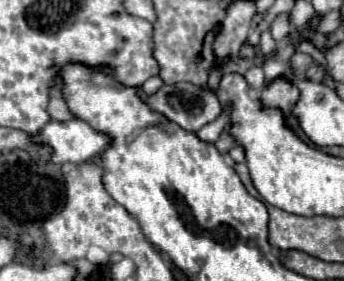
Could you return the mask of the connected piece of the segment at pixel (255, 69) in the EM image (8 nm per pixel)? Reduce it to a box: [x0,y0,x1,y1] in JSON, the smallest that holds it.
[245,65,265,91]

